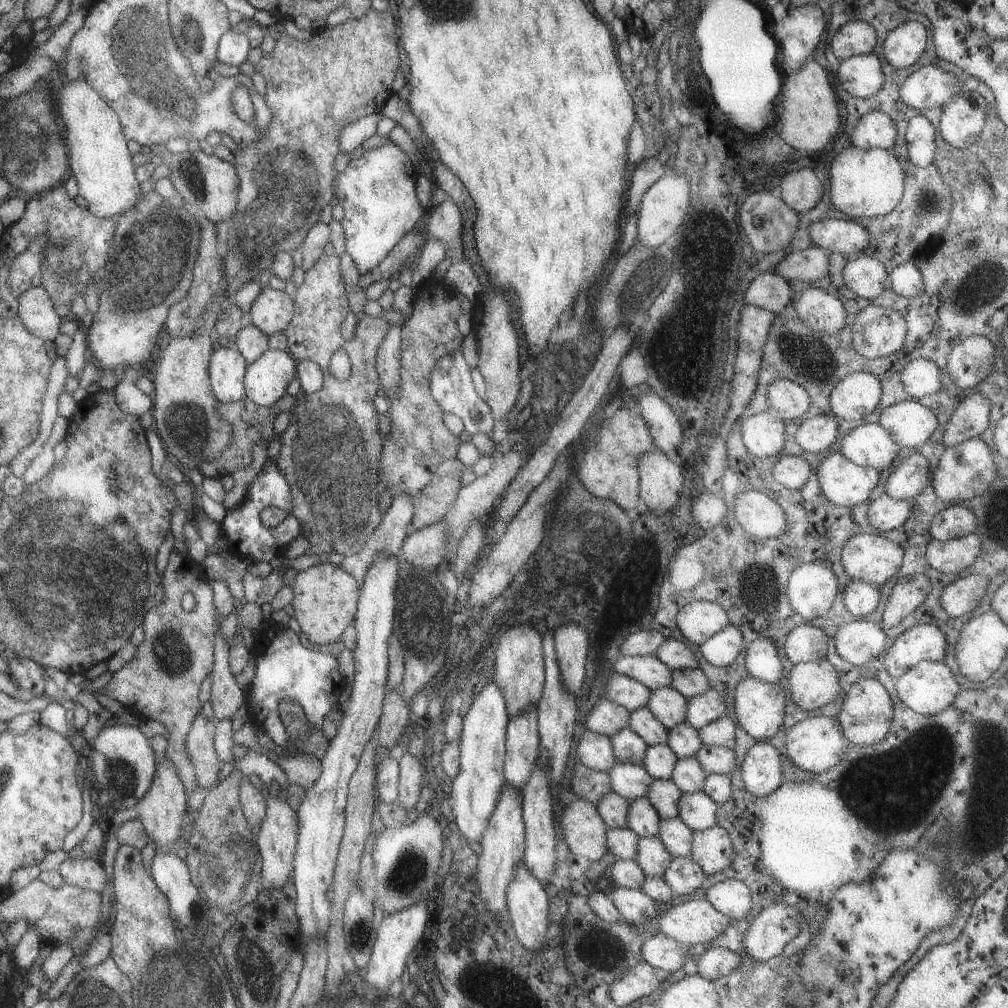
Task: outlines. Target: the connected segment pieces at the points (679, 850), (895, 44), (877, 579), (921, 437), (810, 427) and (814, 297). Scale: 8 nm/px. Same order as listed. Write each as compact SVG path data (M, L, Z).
M675 818L675 820L661 820L657 838L661 840L665 850L673 858L689 858L691 856L693 830L687 828L679 818Z
M905 22L883 40L883 56L895 68L907 68L917 62L929 46L927 30L919 22Z
M857 534L851 536L843 548L841 548L841 564L851 580L861 580L865 584L871 584L873 588L881 588L889 580L895 580L897 570L903 564L903 546L895 544L883 536L873 536L873 534Z
M905 400L885 408L879 416L879 424L895 444L913 450L923 446L939 428L937 416L919 400Z
M813 416L809 420L799 420L795 430L795 442L809 454L819 454L837 438L837 422L835 416Z
M807 288L793 298L791 306L795 308L797 318L815 332L833 336L845 328L845 306L839 298L825 290Z

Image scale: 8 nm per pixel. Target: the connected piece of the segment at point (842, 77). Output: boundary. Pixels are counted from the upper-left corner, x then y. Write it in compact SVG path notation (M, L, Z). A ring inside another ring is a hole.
M873 52L863 56L853 56L849 60L841 60L835 76L839 88L843 88L853 98L861 98L861 100L873 98L885 84L883 70L879 68L879 60Z

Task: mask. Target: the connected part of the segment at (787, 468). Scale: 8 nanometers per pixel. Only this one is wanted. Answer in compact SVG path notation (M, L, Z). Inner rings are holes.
M785 456L773 464L771 474L773 474L773 480L785 488L803 488L811 478L811 468L805 458Z

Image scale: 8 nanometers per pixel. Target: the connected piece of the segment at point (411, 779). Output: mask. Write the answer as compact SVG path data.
M405 754L399 758L397 804L403 806L407 812L413 812L413 808L415 808L415 802L417 802L417 796L421 790L421 776L423 776L423 770L411 754Z

